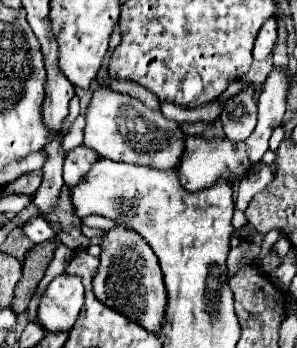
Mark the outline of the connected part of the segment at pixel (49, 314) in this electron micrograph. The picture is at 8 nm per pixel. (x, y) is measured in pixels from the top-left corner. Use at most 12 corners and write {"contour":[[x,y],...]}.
{"contour":[[63,272],[47,286],[37,322],[69,330],[83,308],[81,276]]}

